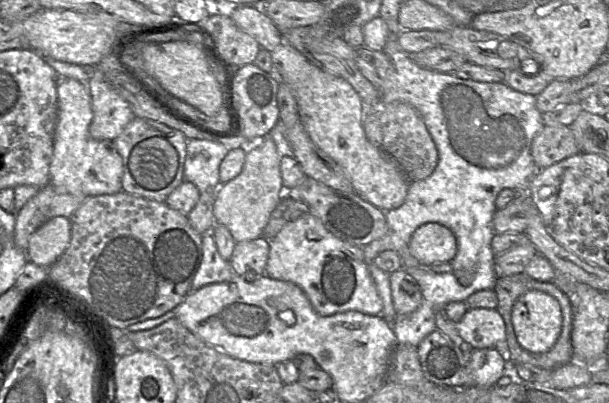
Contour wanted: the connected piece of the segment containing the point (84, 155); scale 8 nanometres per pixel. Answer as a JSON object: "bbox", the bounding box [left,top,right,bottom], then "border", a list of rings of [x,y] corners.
{"bbox":[49,77,123,197],"border":[[[58,77],[57,98],[58,120],[49,167],[50,185],[57,192],[80,197],[122,191],[123,161],[114,141],[93,139],[88,131],[93,111],[87,84],[72,78]]]}

